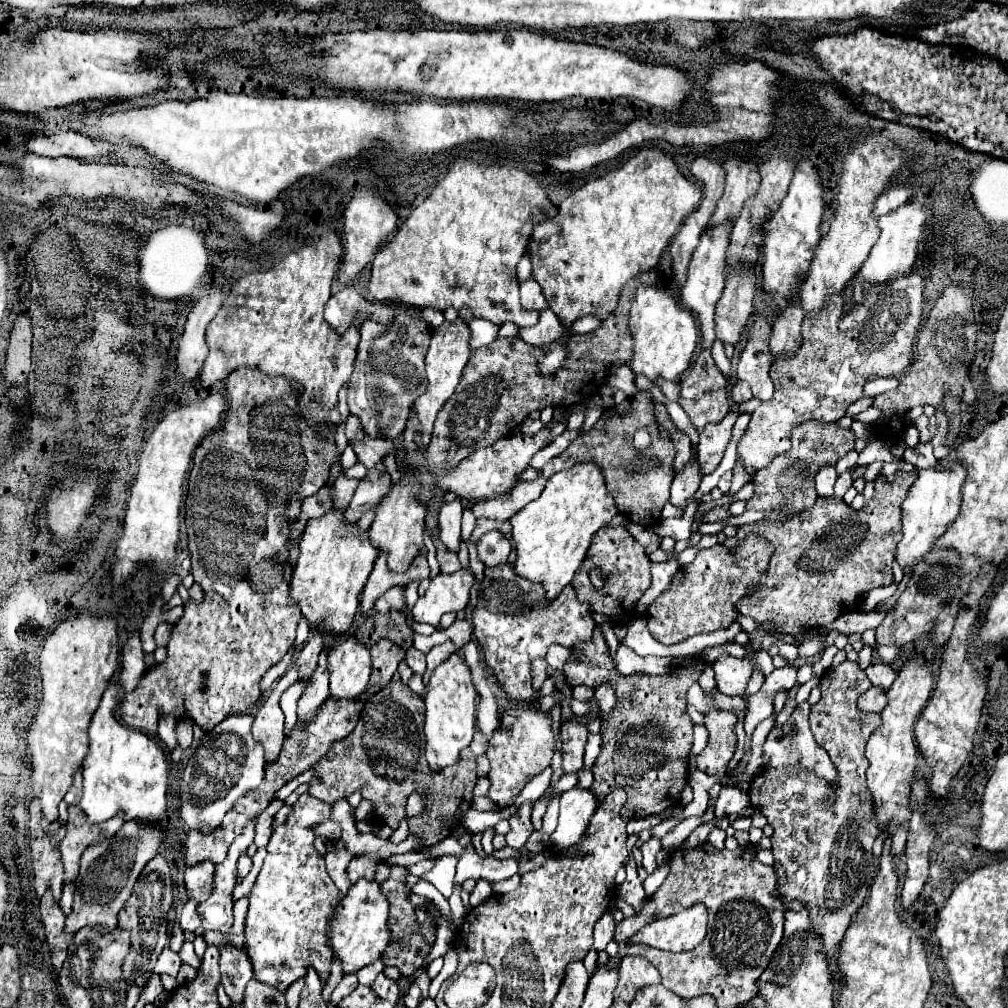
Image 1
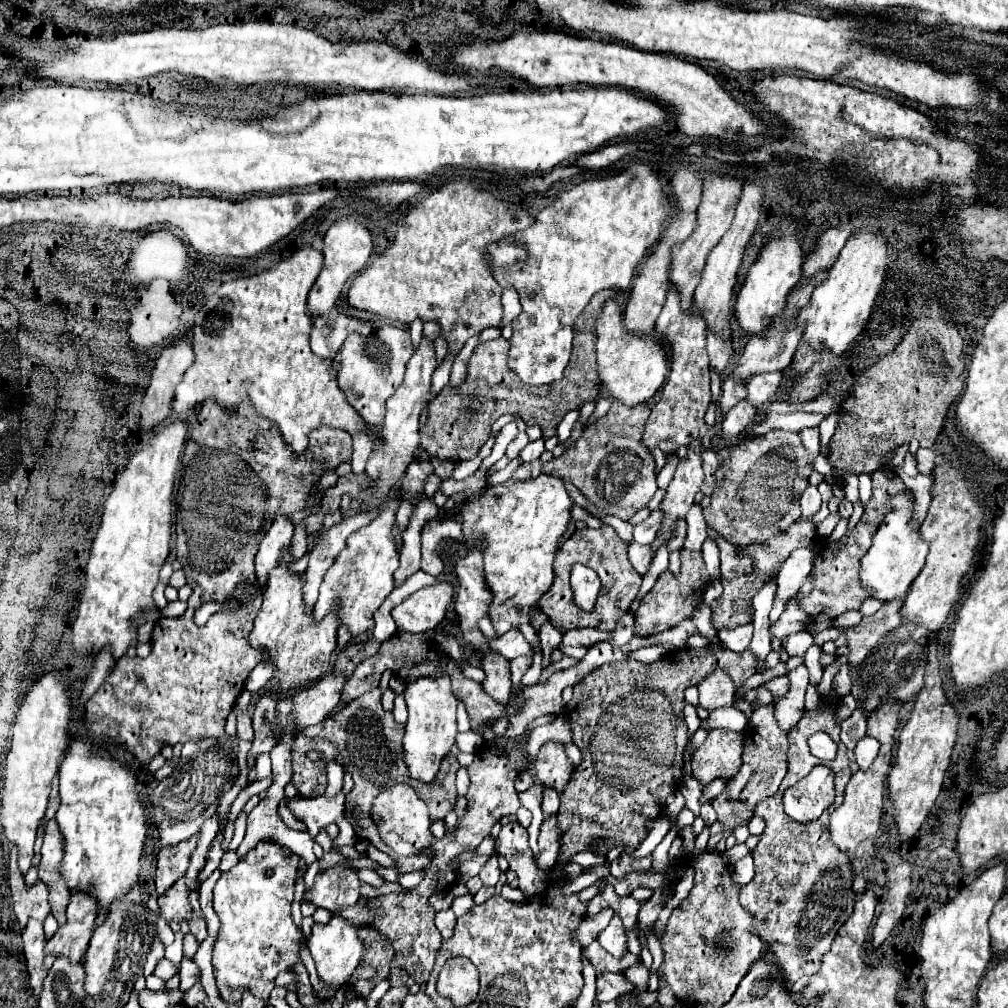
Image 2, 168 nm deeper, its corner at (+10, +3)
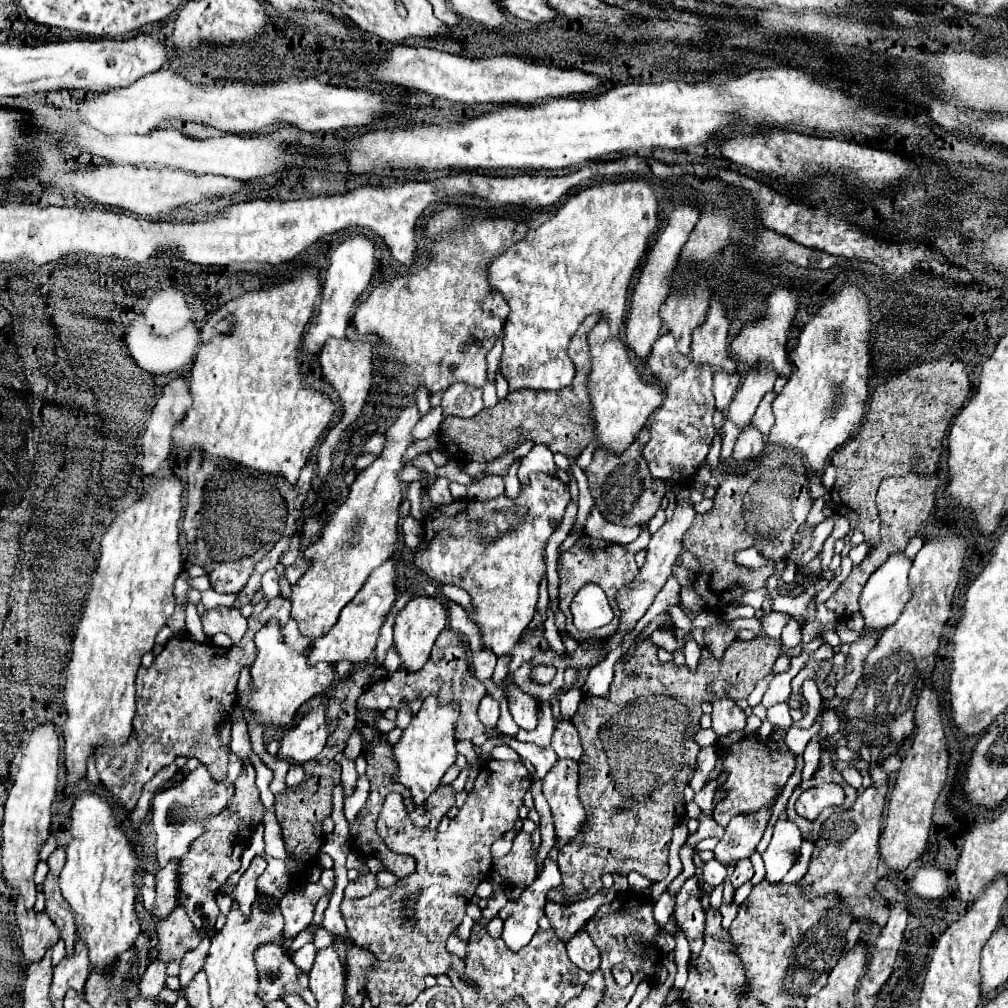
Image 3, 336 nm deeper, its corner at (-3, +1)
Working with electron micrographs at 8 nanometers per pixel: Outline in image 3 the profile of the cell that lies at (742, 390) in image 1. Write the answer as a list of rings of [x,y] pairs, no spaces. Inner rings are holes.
[[[749,424],[747,428],[741,430],[741,436],[739,436],[737,444],[735,444],[735,450],[733,450],[733,456],[731,456],[731,458],[733,458],[735,462],[743,464],[743,462],[747,462],[747,460],[751,460],[751,458],[761,456],[763,450],[765,450],[763,434],[761,434],[753,424]]]

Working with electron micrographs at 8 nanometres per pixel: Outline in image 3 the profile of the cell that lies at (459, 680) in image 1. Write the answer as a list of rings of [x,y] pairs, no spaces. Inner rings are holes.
[[[429,694],[423,700],[421,710],[413,716],[411,724],[403,730],[401,740],[395,744],[395,760],[397,760],[397,776],[395,780],[403,786],[411,788],[415,804],[423,804],[429,794],[439,786],[443,774],[457,758],[457,738],[455,738],[455,724],[459,720],[459,702],[451,702],[441,706],[435,694]]]

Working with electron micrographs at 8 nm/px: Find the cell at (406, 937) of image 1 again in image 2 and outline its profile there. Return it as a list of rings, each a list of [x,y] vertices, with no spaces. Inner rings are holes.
[[[364,926],[358,930],[358,938],[362,938],[362,942],[366,942],[366,958],[362,960],[362,966],[356,968],[356,972],[352,975],[352,978],[348,983],[347,995],[351,999],[361,996],[353,989],[353,981],[358,979],[374,980],[374,982],[380,982],[380,980],[386,980],[388,978],[388,970],[390,970],[390,962],[394,958],[394,950],[392,946],[388,944],[388,940]]]

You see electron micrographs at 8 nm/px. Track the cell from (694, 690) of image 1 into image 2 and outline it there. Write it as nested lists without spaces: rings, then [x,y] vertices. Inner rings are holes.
[[[686,704],[686,708],[684,708],[684,718],[686,718],[686,726],[688,726],[688,740],[690,740],[692,734],[696,732],[696,706]]]

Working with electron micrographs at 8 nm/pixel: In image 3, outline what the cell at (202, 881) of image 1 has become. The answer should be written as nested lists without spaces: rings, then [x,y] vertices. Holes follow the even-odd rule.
[[[177,906],[165,920],[157,922],[157,936],[159,956],[167,962],[181,960],[187,950],[193,950],[203,940],[183,906]]]

